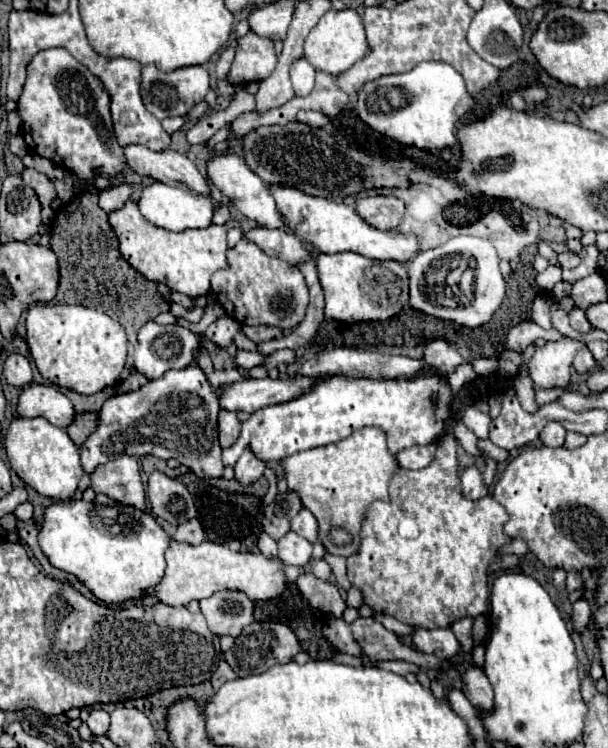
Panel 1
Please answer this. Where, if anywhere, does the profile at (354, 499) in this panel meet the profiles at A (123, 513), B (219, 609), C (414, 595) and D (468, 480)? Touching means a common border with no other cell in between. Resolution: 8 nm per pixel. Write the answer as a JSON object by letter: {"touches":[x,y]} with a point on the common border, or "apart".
{"A":"apart","B":"apart","C":{"touches":[366,509]},"D":"apart"}

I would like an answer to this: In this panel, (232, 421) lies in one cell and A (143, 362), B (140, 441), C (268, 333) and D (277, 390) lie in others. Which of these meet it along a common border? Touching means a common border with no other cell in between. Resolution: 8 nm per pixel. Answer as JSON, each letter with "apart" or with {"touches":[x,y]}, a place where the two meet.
{"A":"apart","B":{"touches":[217,430]},"C":"apart","D":{"touches":[229,410]}}

